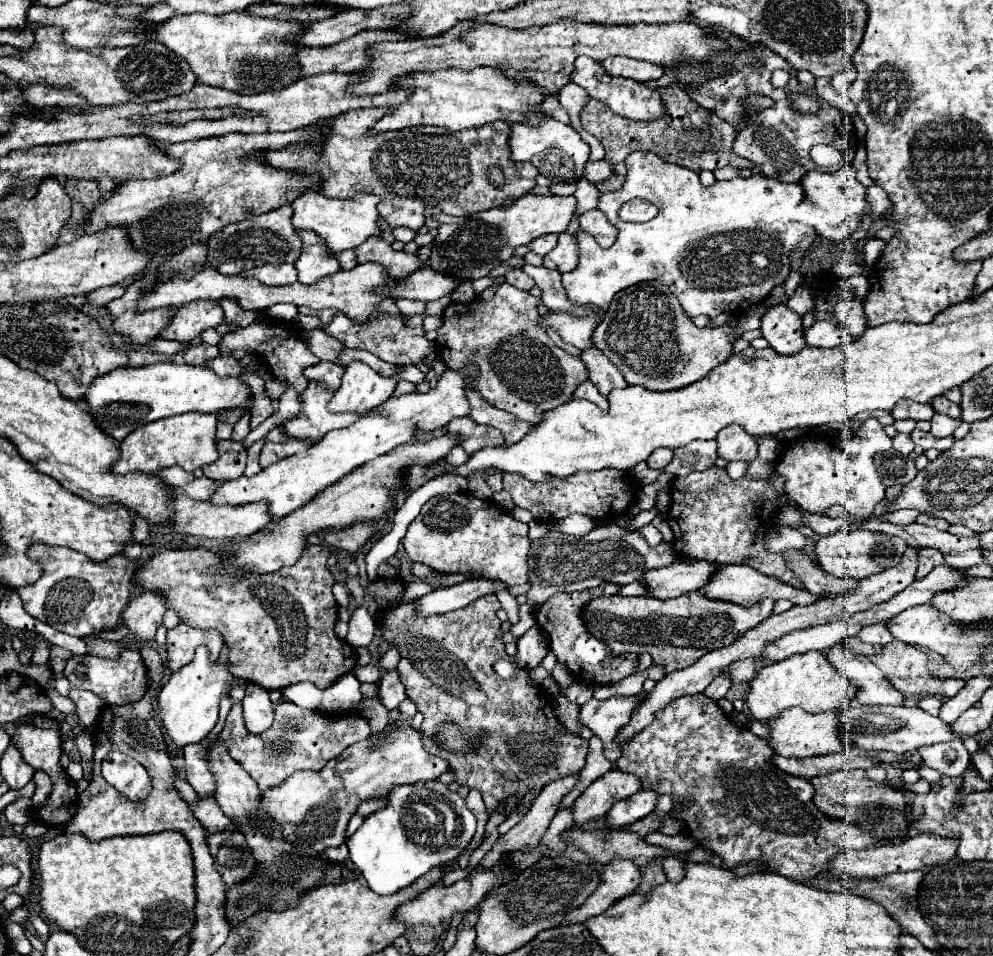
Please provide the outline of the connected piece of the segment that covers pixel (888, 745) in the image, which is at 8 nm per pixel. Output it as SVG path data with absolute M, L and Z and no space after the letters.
M849 706L841 710L841 740L845 746L857 746L863 750L887 750L895 754L915 752L921 746L949 742L955 734L941 718L927 714L921 708L905 706Z

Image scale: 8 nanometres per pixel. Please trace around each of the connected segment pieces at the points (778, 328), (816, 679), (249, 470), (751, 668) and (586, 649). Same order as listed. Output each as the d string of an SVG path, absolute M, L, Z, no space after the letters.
M783 304L771 306L761 320L763 338L779 354L797 354L805 346L801 318Z
M807 652L807 654L793 654L791 658L785 658L781 662L769 664L759 670L757 678L751 682L747 690L747 706L751 710L751 716L759 722L767 722L785 708L799 706L805 712L829 712L847 706L851 700L855 700L859 692L859 686L855 686L851 680L847 680L831 662L825 658L823 652Z
M257 440L253 442L249 448L247 448L247 468L245 468L245 476L253 476L257 472L261 472L261 466L259 466L259 452L263 448L263 440Z
M745 658L739 662L733 662L727 670L723 670L723 674L727 674L735 684L739 682L749 682L755 676L755 658Z
M603 584L591 590L583 590L583 592L561 592L561 594L553 594L537 612L535 620L537 624L547 632L549 636L549 648L555 652L557 660L561 664L565 664L571 674L591 686L597 684L615 684L623 678L627 678L629 674L633 674L639 666L639 654L611 654L611 648L597 640L595 636L591 636L587 632L587 628L583 626L583 618L581 618L581 608L587 606L587 602L591 602L591 598L597 596L615 596L619 594L619 586L615 584Z

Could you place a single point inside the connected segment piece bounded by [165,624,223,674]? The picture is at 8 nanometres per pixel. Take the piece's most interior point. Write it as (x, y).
(181, 643)

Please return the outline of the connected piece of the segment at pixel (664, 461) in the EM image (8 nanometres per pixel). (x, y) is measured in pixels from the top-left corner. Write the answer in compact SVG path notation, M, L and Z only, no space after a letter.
M659 448L655 450L649 458L647 458L647 464L649 468L655 468L655 470L663 470L673 458L673 450L667 450L667 448Z

